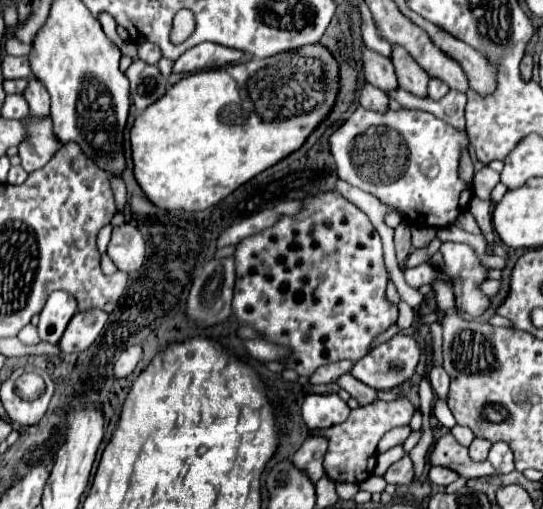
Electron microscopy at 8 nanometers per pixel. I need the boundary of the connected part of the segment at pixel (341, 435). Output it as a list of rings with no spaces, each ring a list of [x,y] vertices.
[[[406,398],[396,400],[396,402],[378,400],[378,402],[372,402],[370,406],[352,410],[346,422],[318,430],[318,436],[324,436],[328,440],[328,450],[324,456],[326,476],[334,482],[350,482],[350,484],[364,482],[374,472],[376,454],[378,454],[376,448],[378,448],[380,438],[396,426],[410,424],[412,414],[414,414],[414,406]]]

